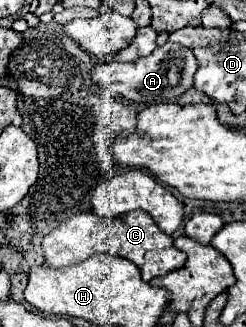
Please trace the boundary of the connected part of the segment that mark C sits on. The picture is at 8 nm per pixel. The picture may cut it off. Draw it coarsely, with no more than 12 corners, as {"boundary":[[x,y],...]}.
{"boundary":[[145,211],[77,213],[43,237],[49,267],[97,253],[143,281],[185,263]]}

